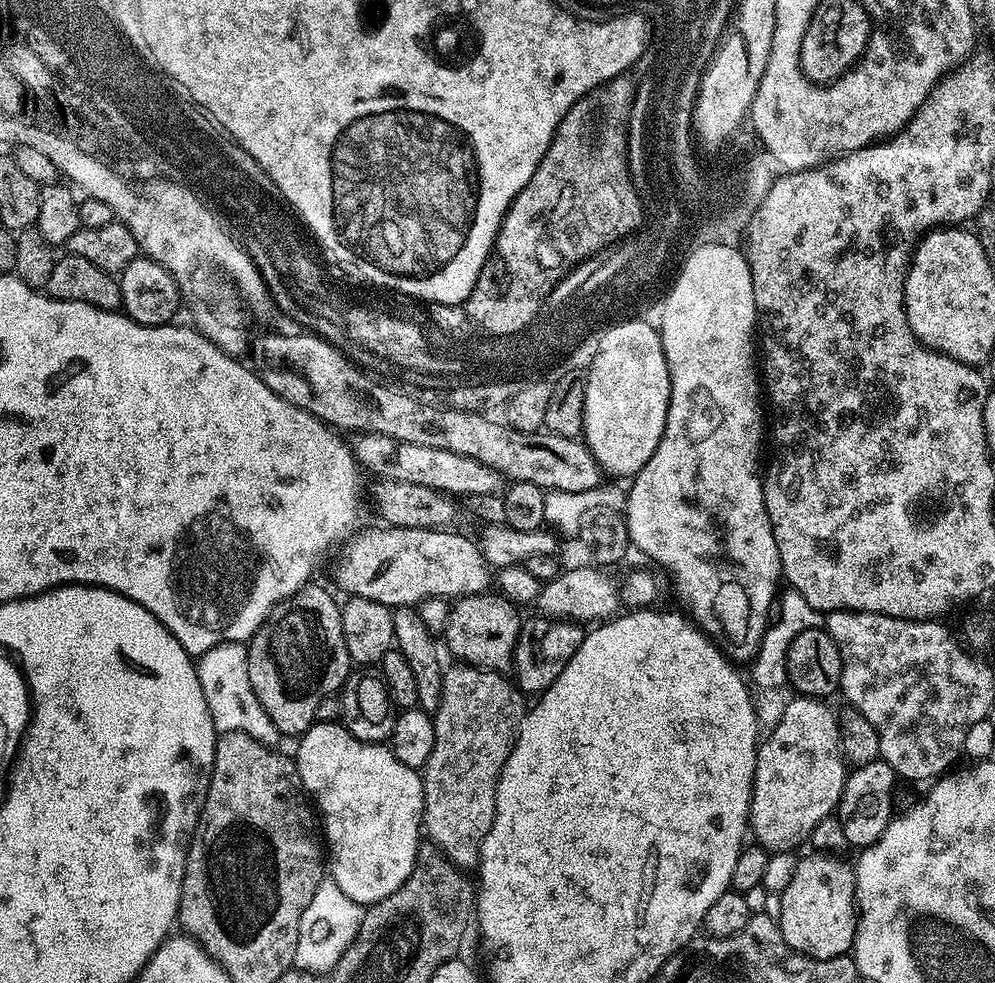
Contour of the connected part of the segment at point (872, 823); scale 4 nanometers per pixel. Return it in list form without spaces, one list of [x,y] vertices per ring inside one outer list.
[[[883,758],[869,764],[857,764],[847,773],[838,805],[838,819],[846,834],[846,842],[853,849],[863,850],[882,838],[886,826],[892,821],[894,815],[892,803],[896,800],[896,784],[898,785],[897,774]]]

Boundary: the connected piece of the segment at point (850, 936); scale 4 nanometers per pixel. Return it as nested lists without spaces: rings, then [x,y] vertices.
[[[811,854],[799,861],[794,870],[794,878],[790,886],[779,893],[780,916],[778,923],[782,930],[782,938],[796,952],[809,956],[815,960],[829,960],[839,956],[847,956],[852,951],[852,944],[856,940],[856,874],[851,863],[843,864],[843,859],[832,854]]]

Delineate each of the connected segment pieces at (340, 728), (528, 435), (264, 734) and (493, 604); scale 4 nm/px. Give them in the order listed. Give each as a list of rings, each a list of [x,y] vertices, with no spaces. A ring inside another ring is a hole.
[[[340,722],[313,724],[299,737],[297,744],[300,745],[294,751],[296,769],[304,783],[304,791],[314,801],[322,817],[322,836],[330,857],[330,879],[349,900],[362,906],[377,904],[382,898],[394,894],[394,890],[406,882],[416,865],[416,854],[422,843],[424,814],[424,782],[421,773],[398,762],[391,747],[380,742],[365,744],[363,740],[356,740],[354,734],[350,734]]]
[[[273,330],[268,334],[269,336],[260,336],[257,340],[255,337],[250,344],[250,352],[252,350],[250,364],[256,375],[260,377],[262,383],[270,386],[270,390],[274,390],[274,394],[306,410],[312,416],[317,416],[319,420],[323,420],[325,424],[337,430],[352,432],[351,434],[365,432],[386,434],[386,438],[394,438],[398,442],[414,442],[418,446],[454,450],[456,454],[478,458],[480,462],[494,466],[509,481],[534,482],[534,486],[554,492],[581,492],[601,487],[600,463],[592,457],[592,452],[583,439],[571,440],[540,432],[519,432],[517,428],[507,423],[499,424],[498,421],[491,420],[493,417],[485,413],[467,413],[466,410],[454,410],[447,406],[424,408],[423,402],[414,400],[410,394],[404,393],[401,397],[392,397],[385,383],[371,384],[368,380],[360,381],[361,369],[334,345],[315,334],[283,336]]]
[[[227,640],[210,650],[206,650],[195,661],[198,682],[202,682],[202,694],[206,694],[206,706],[214,722],[217,733],[241,732],[250,734],[258,742],[269,746],[279,745],[282,737],[270,722],[258,694],[250,686],[250,666],[248,665],[247,643],[239,640]]]
[[[499,594],[461,596],[448,609],[446,630],[442,634],[443,643],[444,640],[448,643],[457,661],[474,668],[486,668],[489,672],[511,673],[522,623],[522,616],[516,611],[517,605]]]

